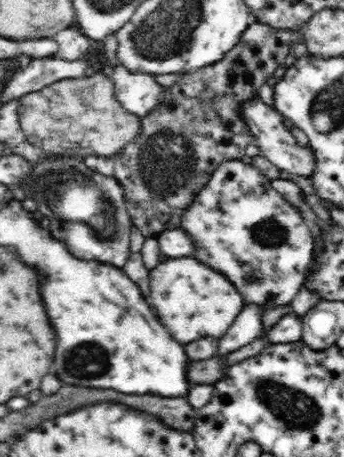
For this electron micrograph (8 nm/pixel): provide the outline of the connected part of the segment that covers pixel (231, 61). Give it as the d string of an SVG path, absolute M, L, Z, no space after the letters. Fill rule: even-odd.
M255 21L242 33L233 49L230 49L221 61L207 67L181 75L179 81L164 89L161 100L153 112L141 117L141 130L135 140L107 165L93 165L93 171L99 171L108 177L114 177L125 190L126 208L132 225L141 231L145 238L157 238L165 230L180 227L182 215L191 205L197 193L204 188L210 175L221 162L241 160L245 150L255 144L248 125L241 116L241 105L253 97L259 96L258 89L267 81L283 71L285 58L290 54L291 45L303 38L289 29L273 29L269 24Z

